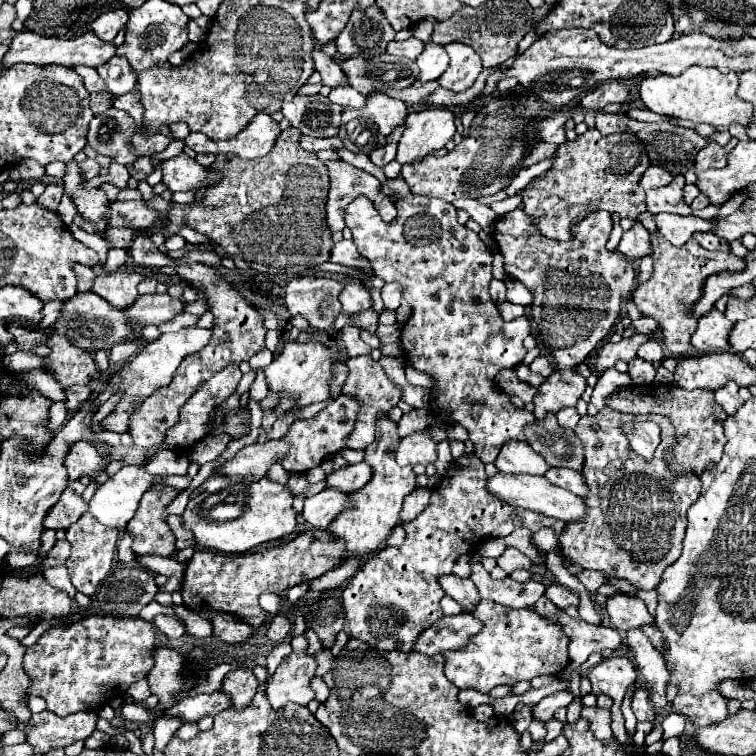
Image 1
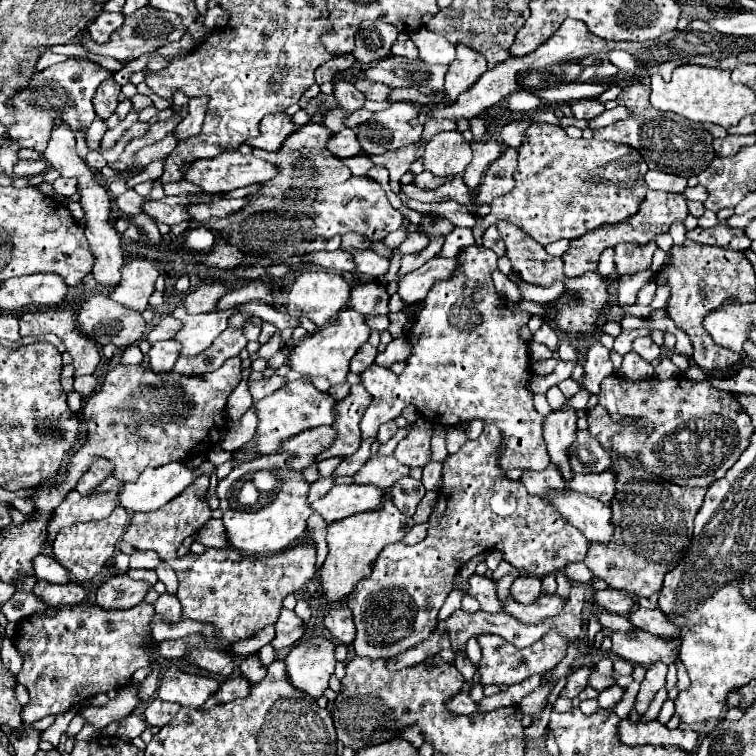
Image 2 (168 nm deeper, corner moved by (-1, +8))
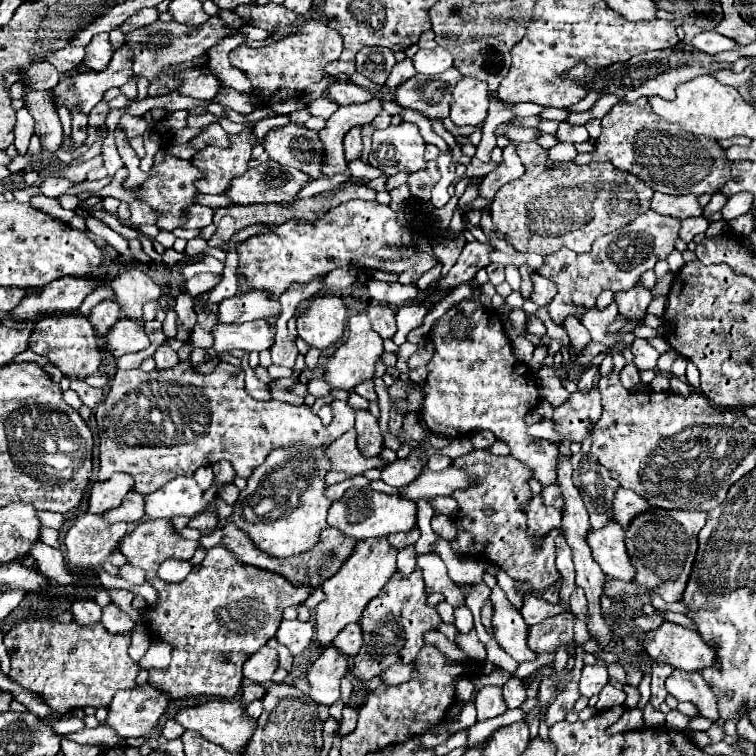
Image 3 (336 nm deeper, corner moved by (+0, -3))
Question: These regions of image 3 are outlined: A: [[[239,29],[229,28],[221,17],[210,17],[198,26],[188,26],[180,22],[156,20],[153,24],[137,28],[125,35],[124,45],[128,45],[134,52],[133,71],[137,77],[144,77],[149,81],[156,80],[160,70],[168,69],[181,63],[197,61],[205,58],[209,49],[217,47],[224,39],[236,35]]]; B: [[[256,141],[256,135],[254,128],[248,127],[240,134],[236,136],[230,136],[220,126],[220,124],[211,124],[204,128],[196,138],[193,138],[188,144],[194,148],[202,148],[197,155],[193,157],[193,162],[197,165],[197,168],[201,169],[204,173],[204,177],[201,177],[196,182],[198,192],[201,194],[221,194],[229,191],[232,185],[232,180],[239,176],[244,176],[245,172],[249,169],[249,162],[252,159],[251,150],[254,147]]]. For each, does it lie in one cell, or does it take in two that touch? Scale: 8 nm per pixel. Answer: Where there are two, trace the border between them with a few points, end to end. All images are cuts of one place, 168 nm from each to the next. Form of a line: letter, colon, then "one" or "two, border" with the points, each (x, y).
A: one
B: two, border (231, 136), (230, 144), (227, 147), (209, 144), (202, 148)

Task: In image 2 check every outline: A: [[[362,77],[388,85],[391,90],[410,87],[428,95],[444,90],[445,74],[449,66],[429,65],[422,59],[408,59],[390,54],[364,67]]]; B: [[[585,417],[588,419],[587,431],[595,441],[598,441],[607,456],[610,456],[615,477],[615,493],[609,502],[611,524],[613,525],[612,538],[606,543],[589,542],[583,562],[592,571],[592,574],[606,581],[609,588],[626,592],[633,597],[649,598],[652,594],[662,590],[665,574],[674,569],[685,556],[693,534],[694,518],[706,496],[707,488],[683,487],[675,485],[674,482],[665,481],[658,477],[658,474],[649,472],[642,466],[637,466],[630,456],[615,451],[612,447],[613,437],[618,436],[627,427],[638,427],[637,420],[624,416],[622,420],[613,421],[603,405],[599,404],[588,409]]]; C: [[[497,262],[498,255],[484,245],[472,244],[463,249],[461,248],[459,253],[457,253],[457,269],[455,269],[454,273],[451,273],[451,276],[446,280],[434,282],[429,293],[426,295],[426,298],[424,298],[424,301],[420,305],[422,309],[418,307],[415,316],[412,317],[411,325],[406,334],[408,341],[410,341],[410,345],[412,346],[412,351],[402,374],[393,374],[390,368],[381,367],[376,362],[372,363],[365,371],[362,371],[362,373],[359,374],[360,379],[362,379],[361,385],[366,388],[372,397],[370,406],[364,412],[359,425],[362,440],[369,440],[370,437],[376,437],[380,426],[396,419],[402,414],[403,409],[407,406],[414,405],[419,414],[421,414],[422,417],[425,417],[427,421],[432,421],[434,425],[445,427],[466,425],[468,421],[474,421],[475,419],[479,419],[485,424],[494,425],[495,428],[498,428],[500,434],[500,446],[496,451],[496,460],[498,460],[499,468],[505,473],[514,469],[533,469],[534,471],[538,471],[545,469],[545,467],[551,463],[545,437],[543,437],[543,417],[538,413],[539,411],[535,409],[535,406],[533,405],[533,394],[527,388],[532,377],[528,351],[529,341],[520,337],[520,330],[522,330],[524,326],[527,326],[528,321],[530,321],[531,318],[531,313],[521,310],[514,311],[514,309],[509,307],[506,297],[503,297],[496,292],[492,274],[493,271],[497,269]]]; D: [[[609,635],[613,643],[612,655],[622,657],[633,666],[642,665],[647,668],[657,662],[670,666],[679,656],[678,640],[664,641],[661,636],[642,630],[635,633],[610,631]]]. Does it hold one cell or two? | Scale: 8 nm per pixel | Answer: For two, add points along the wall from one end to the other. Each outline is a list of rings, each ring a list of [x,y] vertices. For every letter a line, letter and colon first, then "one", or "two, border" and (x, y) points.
A: one
B: one
C: one
D: one

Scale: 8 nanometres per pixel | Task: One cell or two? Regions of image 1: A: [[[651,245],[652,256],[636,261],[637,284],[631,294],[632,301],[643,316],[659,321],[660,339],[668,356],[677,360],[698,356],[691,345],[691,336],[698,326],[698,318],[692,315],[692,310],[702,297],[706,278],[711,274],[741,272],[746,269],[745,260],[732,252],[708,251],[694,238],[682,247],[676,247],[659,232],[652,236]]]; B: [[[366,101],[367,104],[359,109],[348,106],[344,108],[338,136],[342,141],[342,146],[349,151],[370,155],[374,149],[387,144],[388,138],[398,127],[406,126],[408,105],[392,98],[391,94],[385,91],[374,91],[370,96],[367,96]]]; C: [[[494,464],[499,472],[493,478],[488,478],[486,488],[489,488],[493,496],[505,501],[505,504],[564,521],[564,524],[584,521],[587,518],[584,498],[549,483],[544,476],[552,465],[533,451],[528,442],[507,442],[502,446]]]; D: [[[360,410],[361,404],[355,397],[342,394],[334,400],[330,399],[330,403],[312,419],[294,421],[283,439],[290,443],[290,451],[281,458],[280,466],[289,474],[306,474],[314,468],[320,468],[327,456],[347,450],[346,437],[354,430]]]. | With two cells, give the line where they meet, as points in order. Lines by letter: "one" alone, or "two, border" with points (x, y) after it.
A: two, border (652, 256), (652, 274), (644, 282), (637, 283)
B: one
C: two, border (499, 472), (527, 473), (543, 476)
D: one

